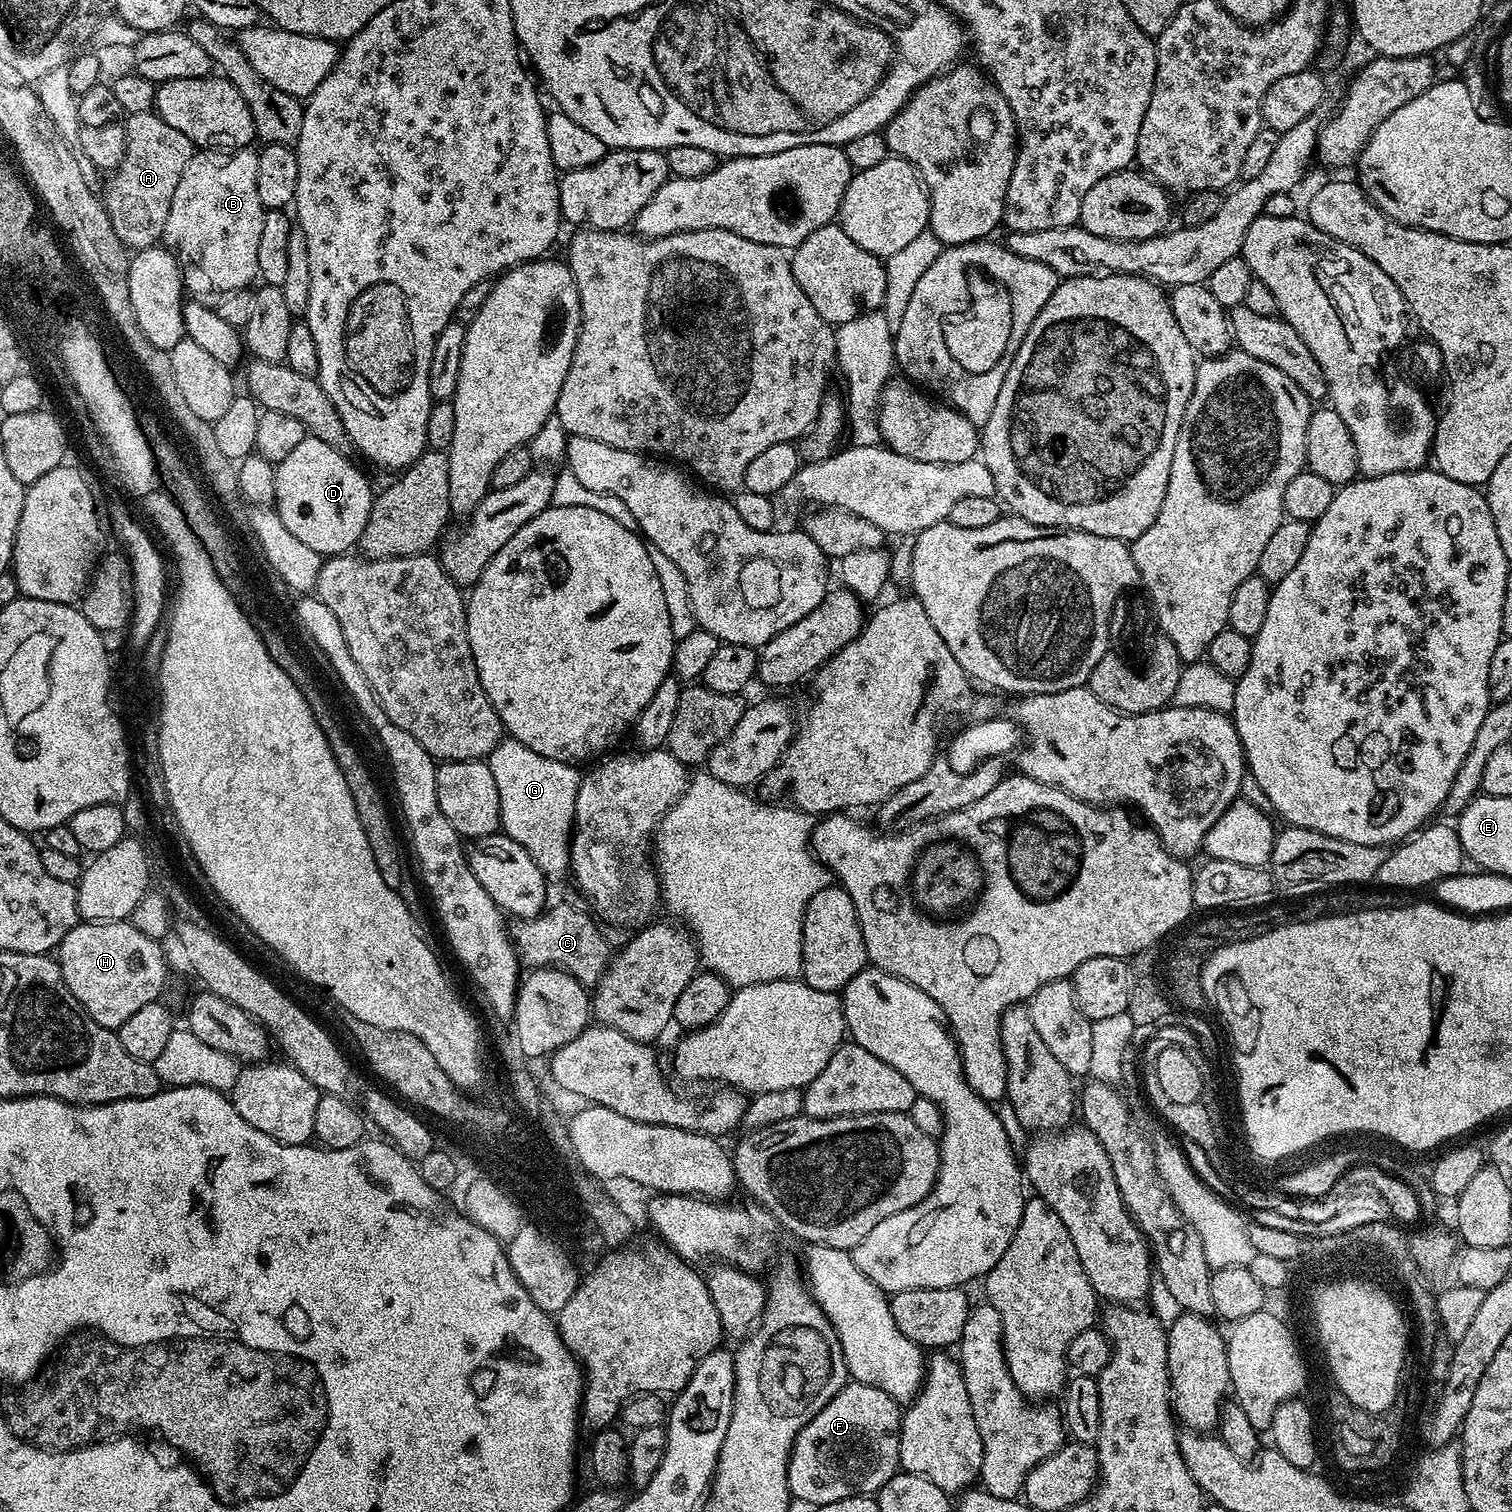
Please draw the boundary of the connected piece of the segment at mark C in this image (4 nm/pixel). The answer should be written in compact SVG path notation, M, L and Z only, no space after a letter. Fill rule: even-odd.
M554 904L532 920L517 919L511 925L510 935L516 955L521 965L529 969L558 968L582 985L595 986L608 969L610 959L608 940L600 933L601 925L572 904Z

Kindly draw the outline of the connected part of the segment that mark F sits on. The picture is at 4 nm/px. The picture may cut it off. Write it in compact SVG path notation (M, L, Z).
M849 1382L845 1384L814 1418L796 1436L792 1456L788 1460L788 1489L793 1497L804 1504L819 1506L830 1502L842 1502L851 1496L872 1496L890 1482L900 1468L901 1405L890 1394L878 1390L878 1386L866 1386Z

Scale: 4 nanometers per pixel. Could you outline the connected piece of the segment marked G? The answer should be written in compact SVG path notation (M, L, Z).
M505 738L498 747L488 755L486 763L490 766L490 774L494 774L494 783L498 785L498 802L500 803L500 826L503 835L514 838L518 846L522 846L538 862L538 870L542 870L549 885L560 884L570 872L570 845L572 829L576 822L576 799L582 772L576 764L558 762L554 758L542 758L542 754L534 754L530 746L522 746L522 742Z

